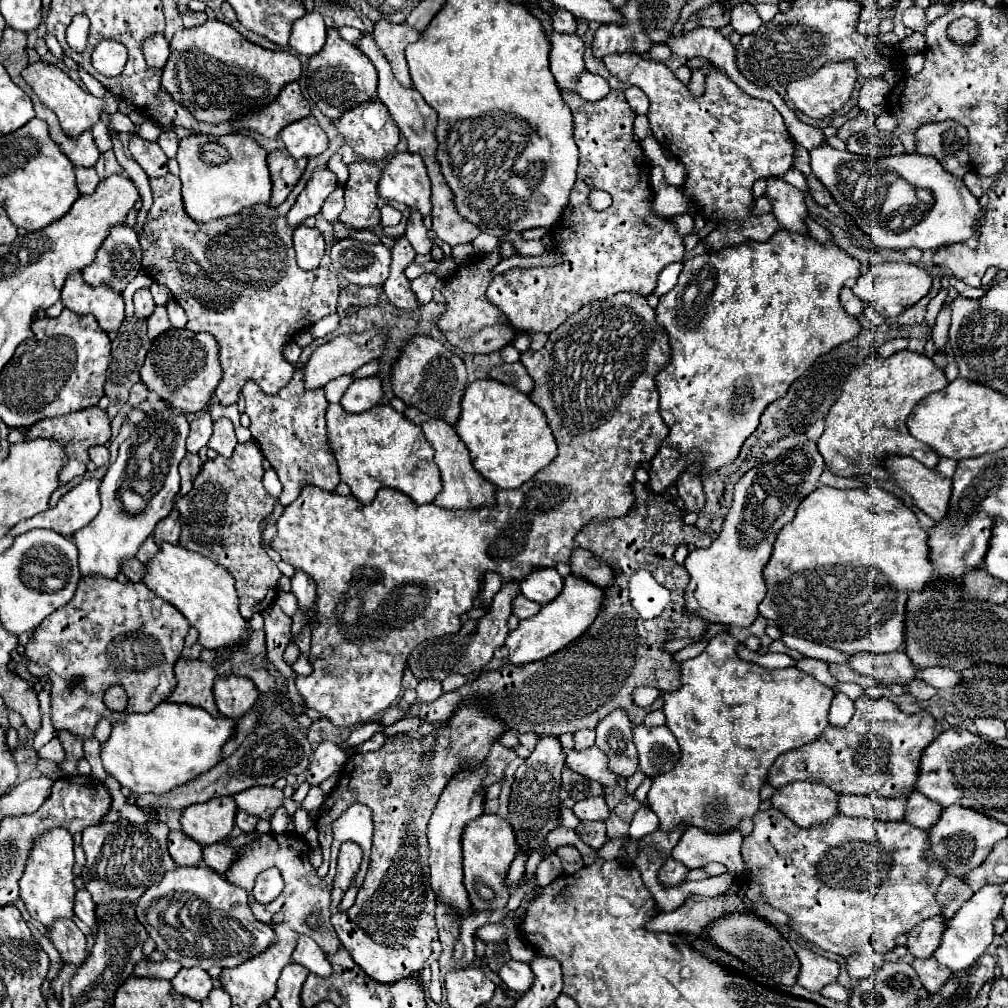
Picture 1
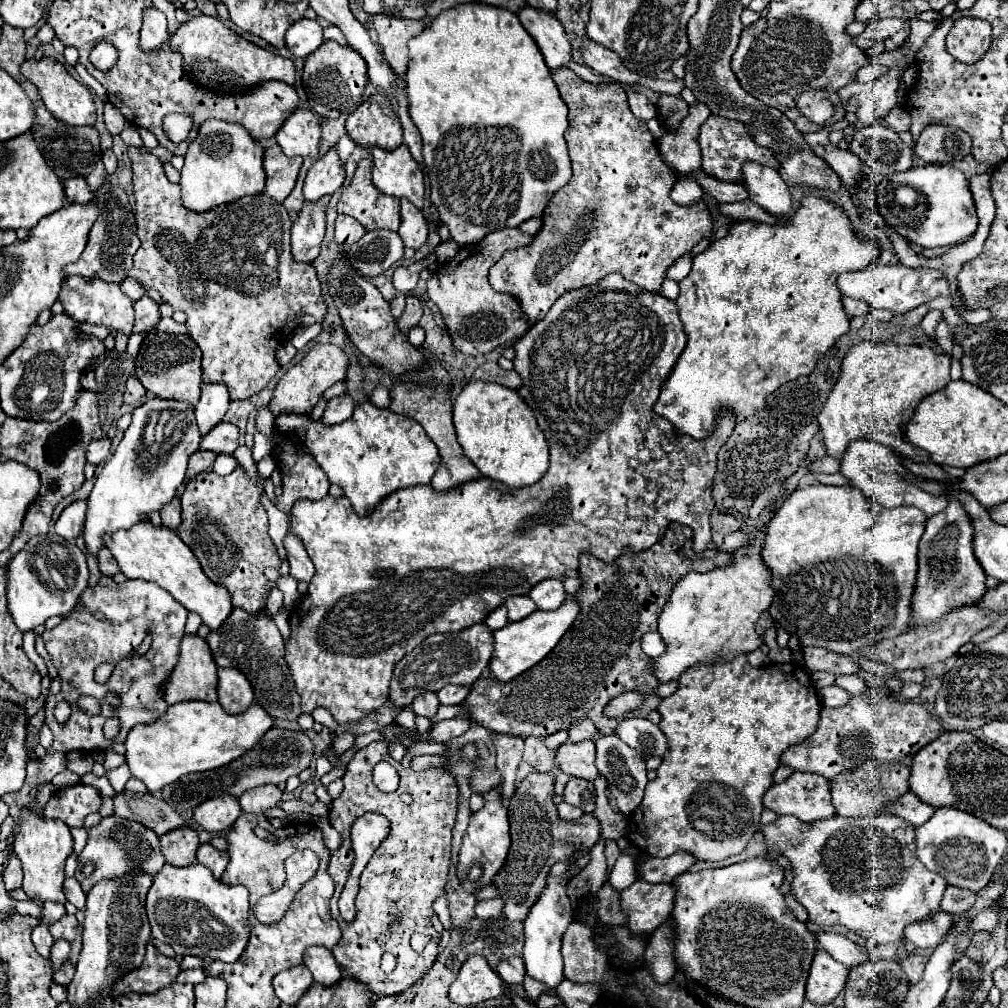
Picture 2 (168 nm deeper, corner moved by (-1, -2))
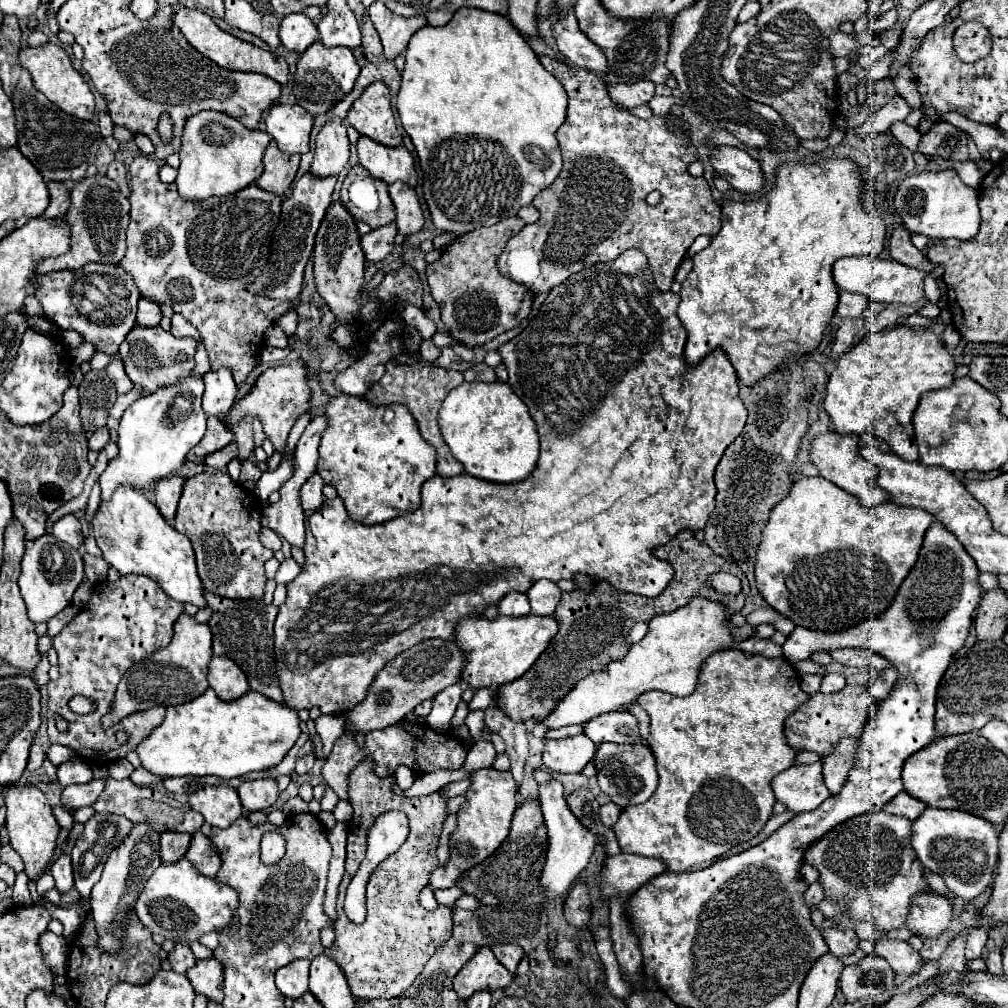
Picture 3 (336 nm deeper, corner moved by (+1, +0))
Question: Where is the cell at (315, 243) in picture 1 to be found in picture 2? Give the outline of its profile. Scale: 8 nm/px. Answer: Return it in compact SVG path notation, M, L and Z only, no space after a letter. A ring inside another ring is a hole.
M331 196L321 202L305 202L299 218L291 228L291 250L297 262L313 262L319 256L319 246L325 234L325 204Z

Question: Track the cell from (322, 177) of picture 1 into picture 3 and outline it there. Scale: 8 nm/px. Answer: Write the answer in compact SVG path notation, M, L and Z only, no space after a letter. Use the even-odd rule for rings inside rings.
M339 118L327 122L315 140L315 158L311 172L317 176L339 174L349 160L349 138L347 128Z

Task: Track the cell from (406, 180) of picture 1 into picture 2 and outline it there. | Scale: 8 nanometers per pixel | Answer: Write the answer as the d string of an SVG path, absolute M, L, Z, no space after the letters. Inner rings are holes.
M405 144L387 152L373 148L373 184L387 196L407 198L419 210L425 204L425 180L419 164L411 158Z

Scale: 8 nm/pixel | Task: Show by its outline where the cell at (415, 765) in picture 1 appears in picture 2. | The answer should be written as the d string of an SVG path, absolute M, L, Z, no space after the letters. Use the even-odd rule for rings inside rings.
M373 742L367 748L355 752L351 762L347 764L343 784L345 788L341 796L331 802L329 812L331 826L341 834L341 846L331 853L327 870L335 883L333 896L337 900L337 906L331 906L330 901L331 915L339 922L339 928L343 932L341 942L333 948L333 956L339 966L353 974L355 980L367 984L369 990L373 990L375 994L399 994L415 984L437 958L437 932L431 924L431 916L435 914L433 902L445 894L443 888L447 882L451 856L451 828L455 822L459 796L457 780L455 774L441 774L441 768L437 766L431 766L423 772L407 770L389 756L387 742ZM379 760L387 760L399 770L401 782L397 792L383 794L375 788L371 772ZM405 792L413 796L413 804L401 802L401 794ZM365 812L383 814L389 820L389 834L375 850L361 876L361 886L355 900L355 920L345 922L340 917L338 900L353 859L350 827L351 822ZM413 932L431 936L431 942L423 948L423 952L415 952L411 948L409 938ZM385 952L397 958L397 966L391 974L385 974L381 970L381 956Z

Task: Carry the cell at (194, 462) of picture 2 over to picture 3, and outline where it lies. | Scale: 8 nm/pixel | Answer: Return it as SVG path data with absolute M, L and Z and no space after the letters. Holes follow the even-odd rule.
M231 442L227 448L219 450L215 456L209 456L205 460L205 464L211 466L211 468L225 468L235 458L237 458L237 442Z

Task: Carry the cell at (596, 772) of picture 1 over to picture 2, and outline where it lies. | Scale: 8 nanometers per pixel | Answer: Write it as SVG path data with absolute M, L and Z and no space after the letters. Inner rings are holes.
M565 742L557 752L555 752L555 764L569 776L583 778L583 780L597 780L601 774L595 768L595 744L581 742Z

